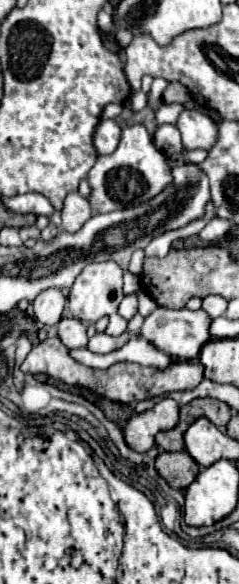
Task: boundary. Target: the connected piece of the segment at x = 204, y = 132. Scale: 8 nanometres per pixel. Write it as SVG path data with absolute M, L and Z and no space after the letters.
M184 109L178 115L176 123L178 131L182 133L182 145L184 149L210 149L216 143L218 137L218 125L214 119L200 111L188 111Z

